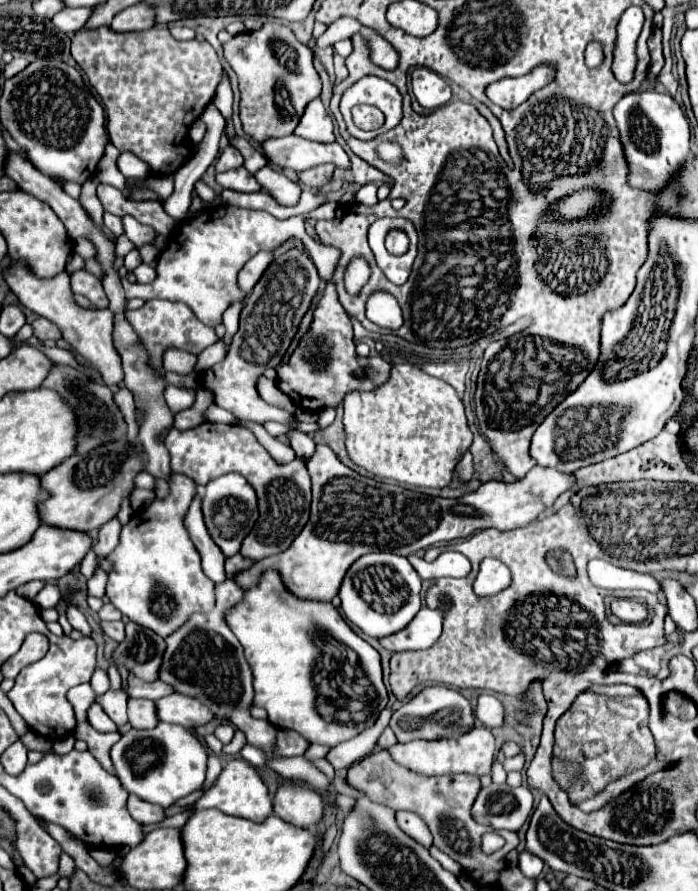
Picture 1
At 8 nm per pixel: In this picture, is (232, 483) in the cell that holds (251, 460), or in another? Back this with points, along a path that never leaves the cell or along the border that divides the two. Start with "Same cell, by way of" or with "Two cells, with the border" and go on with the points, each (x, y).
Two cells, with the border (202, 489), (207, 482), (230, 473), (241, 474), (253, 487), (258, 500), (258, 518), (252, 532), (243, 540), (239, 553)

